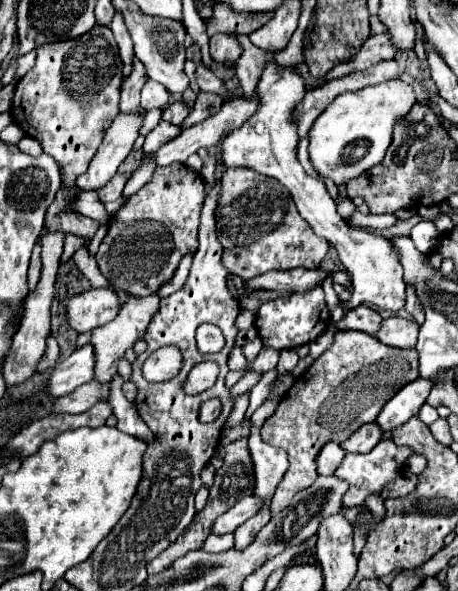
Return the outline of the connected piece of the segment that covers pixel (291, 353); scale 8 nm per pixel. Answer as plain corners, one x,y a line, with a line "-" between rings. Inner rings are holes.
284,349
284,351
280,351
280,361
278,361
278,365
276,365
276,371
278,371
278,373
290,371
290,369
296,367
296,363
298,363
296,351
294,351
294,349

